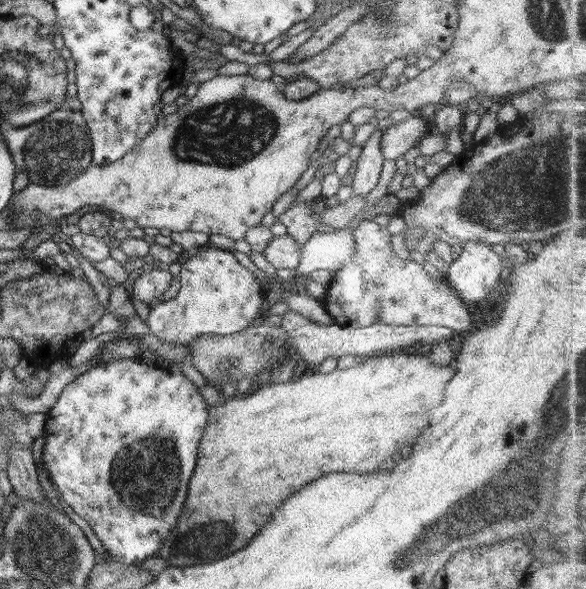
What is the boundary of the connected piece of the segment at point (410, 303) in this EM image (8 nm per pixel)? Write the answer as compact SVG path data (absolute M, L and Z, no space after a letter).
M362 220L360 225L354 229L353 232L354 241L355 241L355 252L351 257L351 260L344 264L344 267L341 267L333 276L330 278L327 292L325 297L321 300L326 306L326 311L333 317L333 320L340 327L350 326L353 328L365 328L370 327L377 323L378 319L382 323L391 326L442 326L449 327L453 329L454 332L460 332L467 334L472 328L472 319L470 318L472 314L472 308L464 303L464 301L458 296L458 293L450 287L449 283L445 280L444 276L440 276L438 279L434 279L433 275L430 275L420 264L415 260L406 260L400 258L396 252L392 249L390 237L391 234L388 231L387 227L382 227L378 223L373 223L371 220Z

